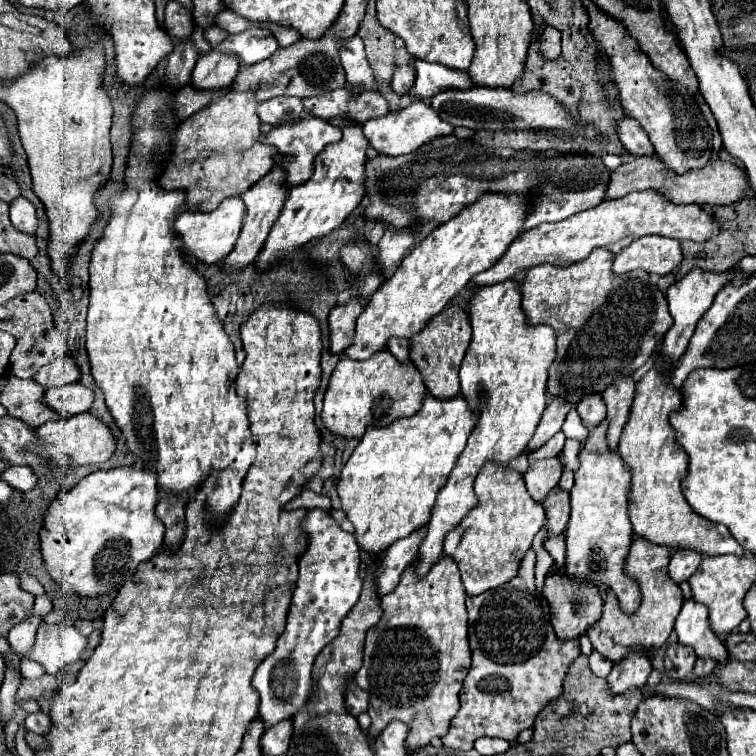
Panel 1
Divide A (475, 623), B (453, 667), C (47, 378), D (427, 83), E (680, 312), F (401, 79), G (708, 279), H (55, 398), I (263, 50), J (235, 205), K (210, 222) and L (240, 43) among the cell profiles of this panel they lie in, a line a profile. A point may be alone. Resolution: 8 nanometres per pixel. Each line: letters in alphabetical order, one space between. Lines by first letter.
A
B
C
D
E G
F
H
I L
J K

